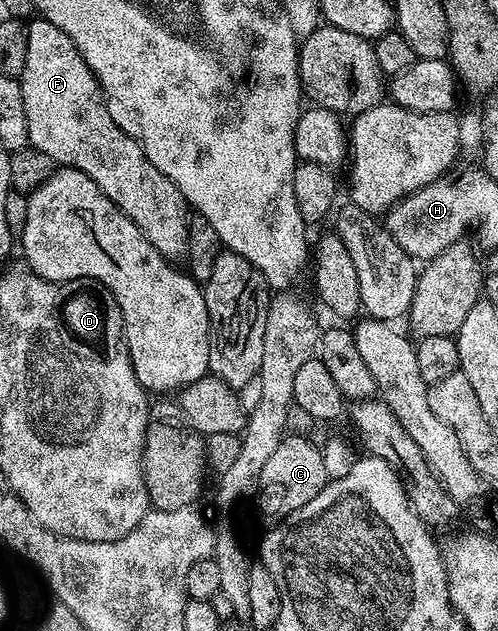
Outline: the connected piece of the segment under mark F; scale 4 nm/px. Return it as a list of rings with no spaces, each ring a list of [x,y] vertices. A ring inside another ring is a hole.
[[[41,17],[31,18],[26,23],[26,33],[28,57],[24,61],[20,78],[24,89],[24,114],[28,117],[30,146],[40,149],[40,153],[48,153],[55,165],[75,167],[88,173],[88,177],[92,177],[92,181],[100,185],[103,193],[133,221],[136,229],[144,233],[144,237],[148,237],[150,244],[161,255],[185,256],[190,224],[185,197],[180,189],[176,189],[176,185],[172,185],[172,181],[168,181],[168,177],[164,177],[164,173],[160,173],[160,169],[156,169],[156,165],[152,165],[152,161],[148,161],[148,157],[144,157],[144,149],[140,149],[138,142],[128,137],[128,133],[124,133],[124,129],[120,129],[116,121],[112,121],[112,113],[108,113],[98,78],[94,76],[92,69],[88,69],[72,37],[56,29],[52,21]]]

